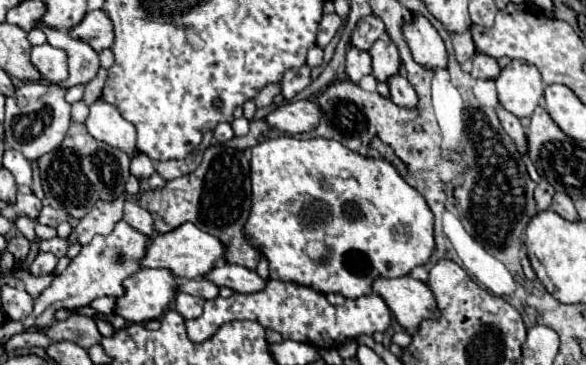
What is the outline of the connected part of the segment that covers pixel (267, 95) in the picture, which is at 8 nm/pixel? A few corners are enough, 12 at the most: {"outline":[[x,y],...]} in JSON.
{"outline":[[277,83],[267,85],[257,93],[253,101],[257,107],[273,103],[281,87]]}

